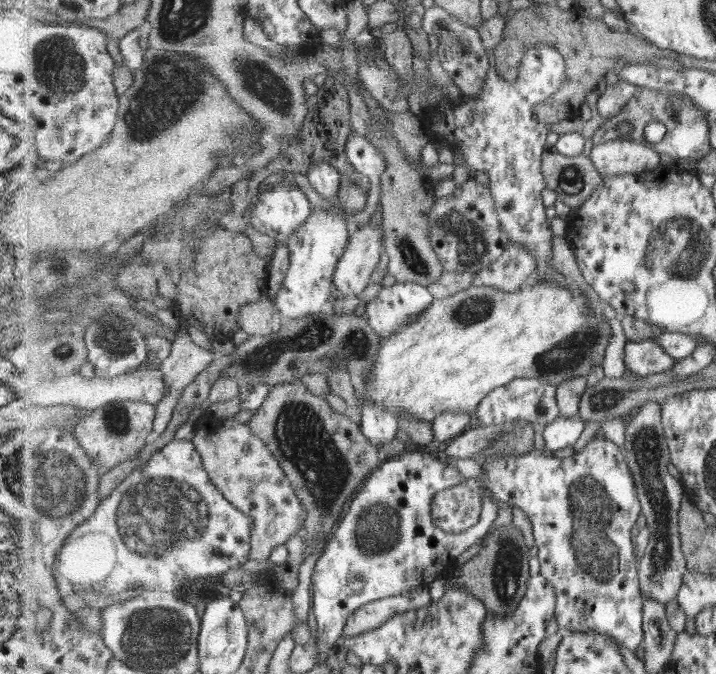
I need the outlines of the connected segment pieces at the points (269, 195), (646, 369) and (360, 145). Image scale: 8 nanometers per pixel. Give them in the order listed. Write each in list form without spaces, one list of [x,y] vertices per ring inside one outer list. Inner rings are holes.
[[[282,179],[271,189],[261,192],[259,202],[251,209],[254,229],[275,239],[289,240],[311,215],[311,202],[291,179]]]
[[[657,340],[627,342],[624,346],[626,373],[640,377],[671,370],[679,361],[667,354]]]
[[[353,134],[347,142],[347,160],[356,172],[369,177],[379,177],[387,168],[382,150],[363,136]]]

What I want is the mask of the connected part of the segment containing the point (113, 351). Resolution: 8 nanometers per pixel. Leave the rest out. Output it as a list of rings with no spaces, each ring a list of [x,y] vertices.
[[[101,312],[97,318],[93,317],[94,322],[87,326],[83,337],[89,352],[88,360],[94,367],[96,375],[115,377],[129,374],[135,372],[148,359],[152,359],[152,354],[145,344],[145,335],[141,334],[137,327],[131,325],[131,322],[111,312]]]

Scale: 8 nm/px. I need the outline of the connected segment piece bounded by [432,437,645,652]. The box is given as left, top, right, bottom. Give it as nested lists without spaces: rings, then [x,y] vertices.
[[[598,437],[574,455],[557,458],[547,448],[532,449],[522,455],[498,454],[488,463],[482,462],[484,479],[471,478],[439,492],[432,504],[432,518],[444,531],[459,533],[469,530],[481,520],[483,496],[491,496],[501,505],[516,505],[532,523],[538,548],[540,574],[557,592],[555,620],[562,632],[588,632],[610,635],[632,651],[644,647],[644,598],[639,579],[639,566],[633,552],[631,530],[642,514],[638,486],[624,446]]]

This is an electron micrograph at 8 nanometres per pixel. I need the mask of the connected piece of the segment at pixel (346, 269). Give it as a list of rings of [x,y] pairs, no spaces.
[[[383,220],[381,225],[375,225],[373,222],[362,224],[357,226],[350,234],[349,242],[347,243],[343,256],[339,259],[339,262],[335,269],[334,274],[334,286],[338,288],[339,298],[345,296],[356,297],[367,288],[367,284],[370,284],[371,276],[379,264],[379,258],[381,258],[381,252],[385,250],[384,236],[386,236],[386,230],[383,226]]]

